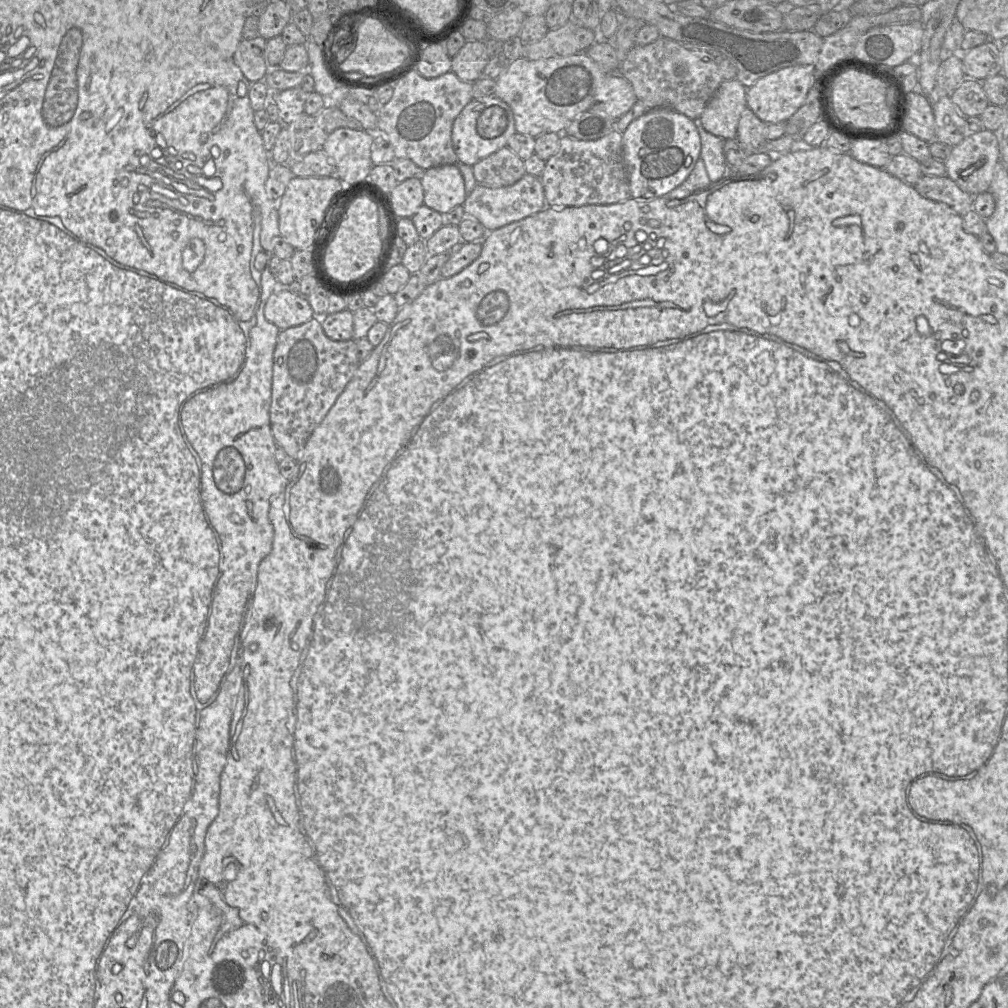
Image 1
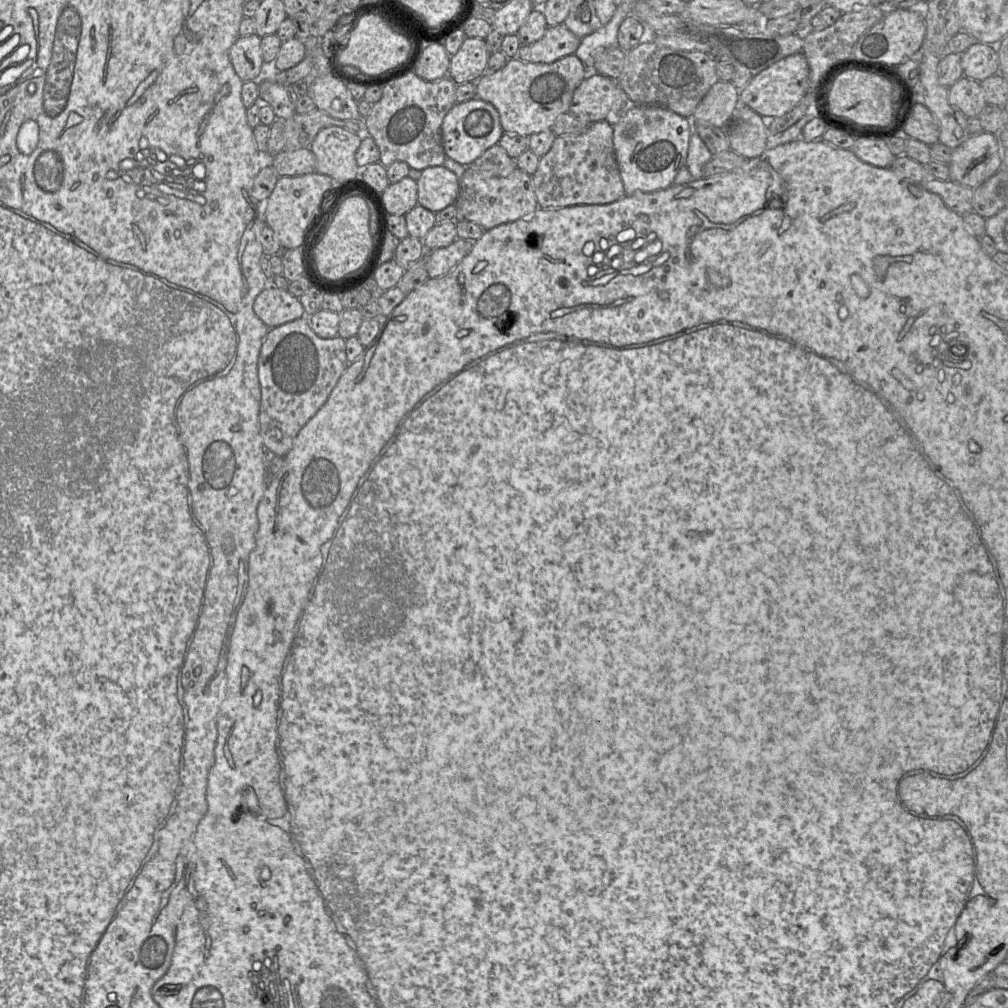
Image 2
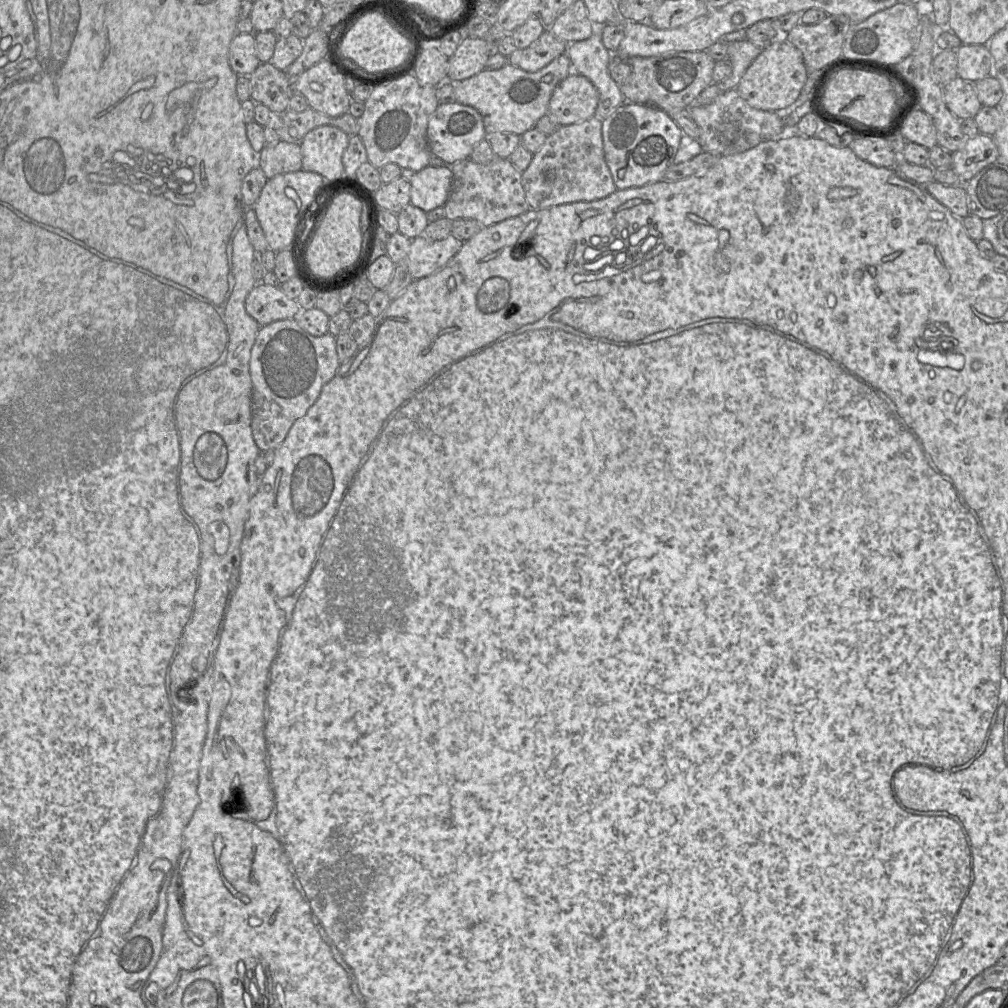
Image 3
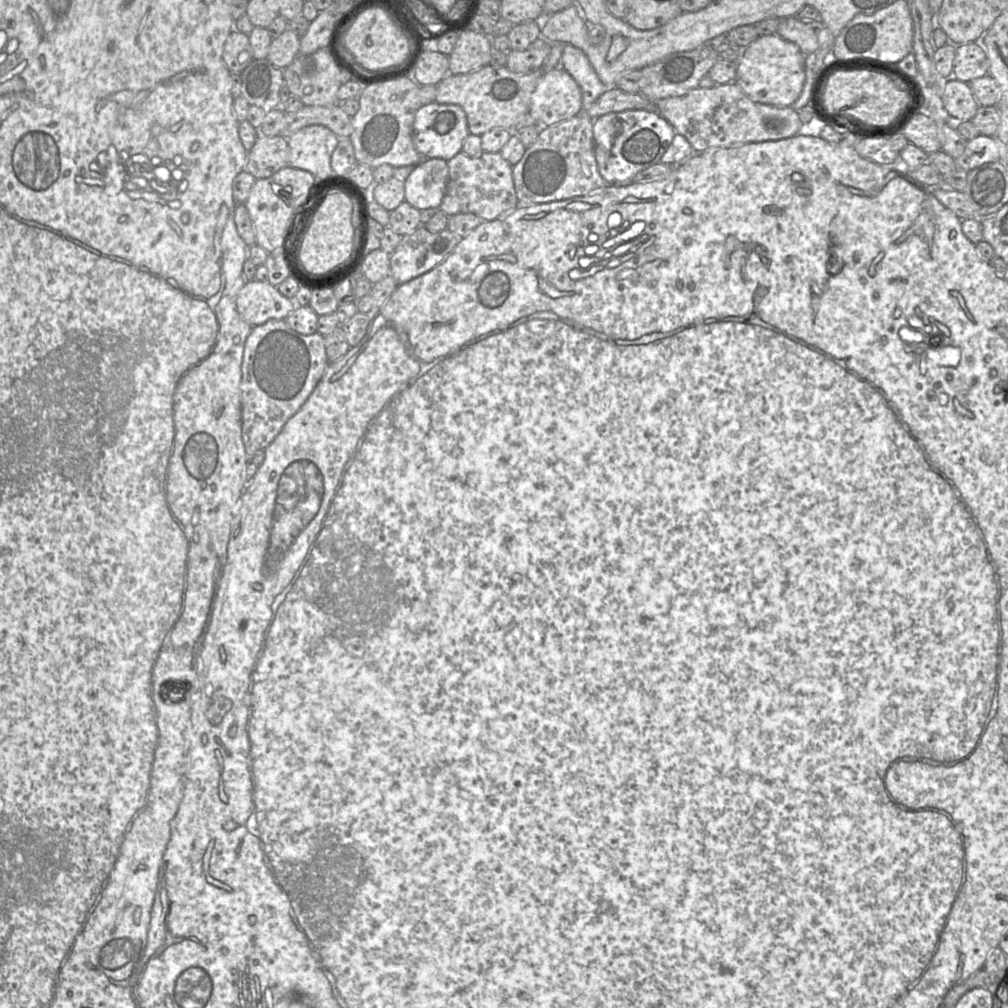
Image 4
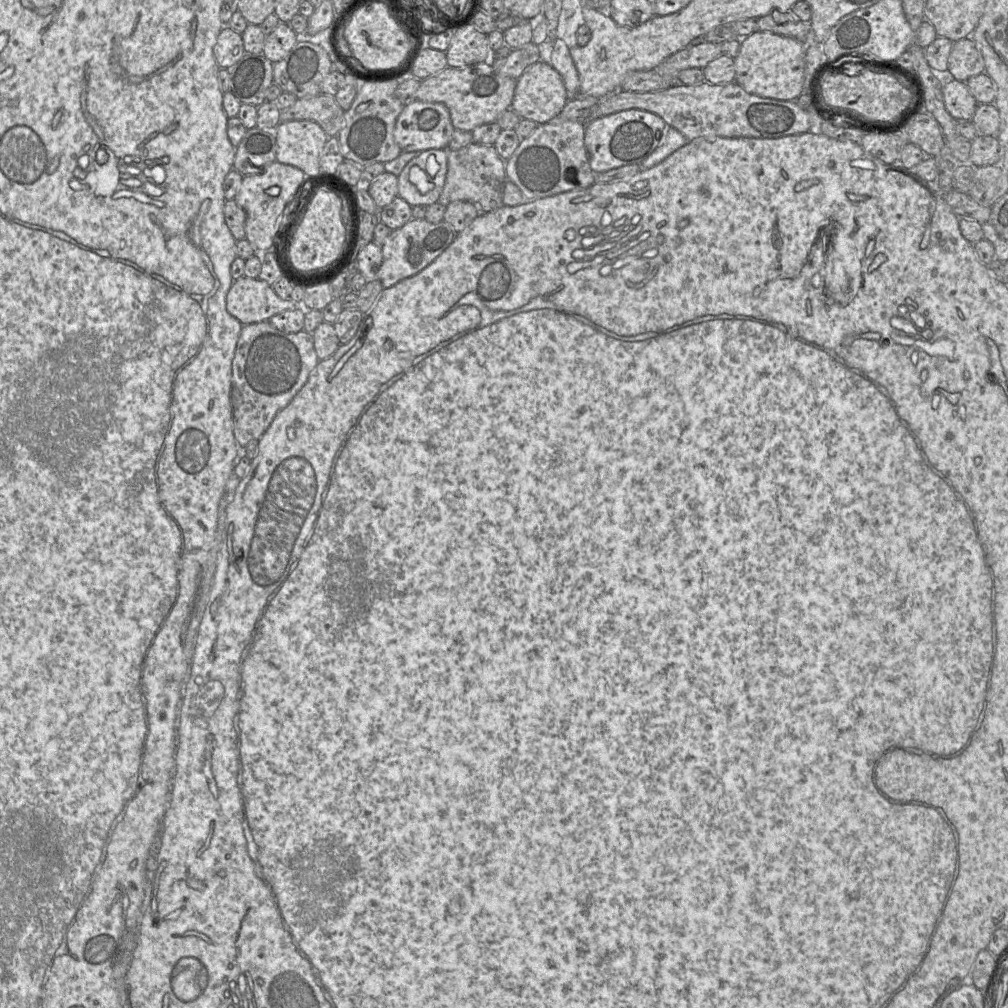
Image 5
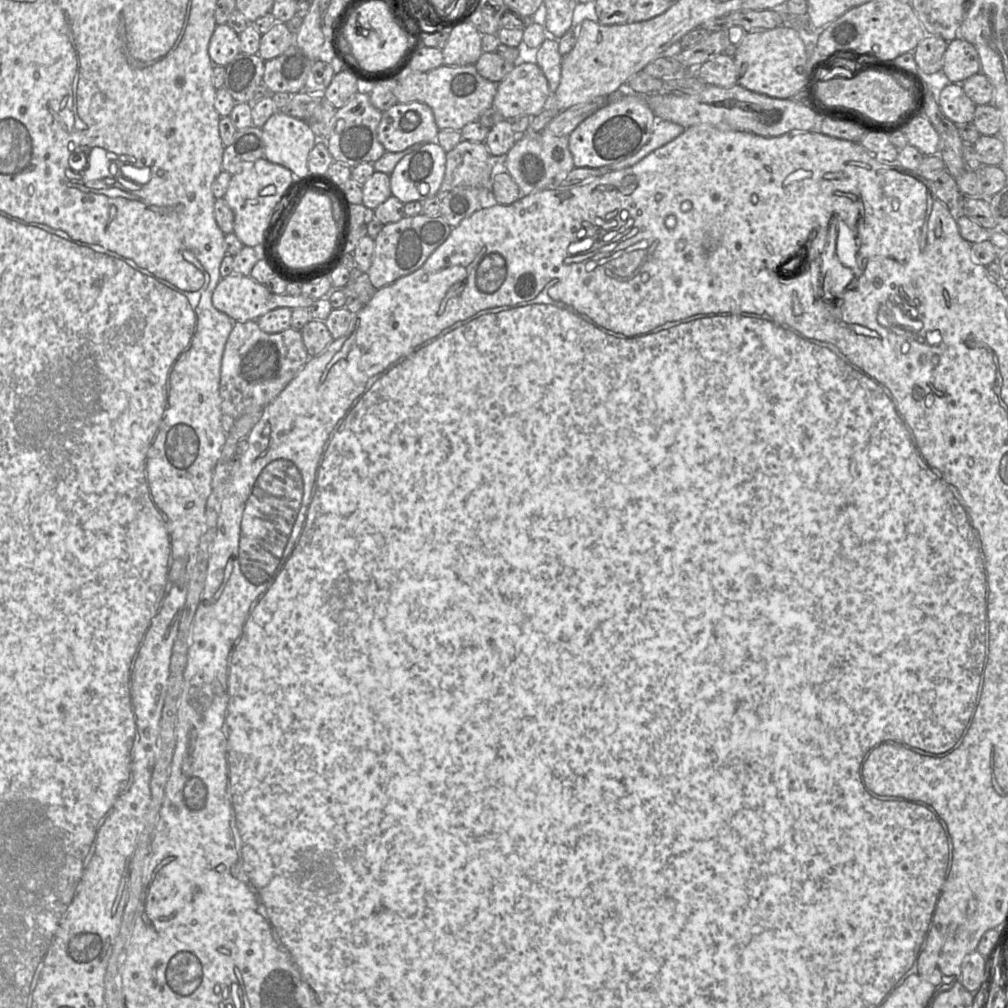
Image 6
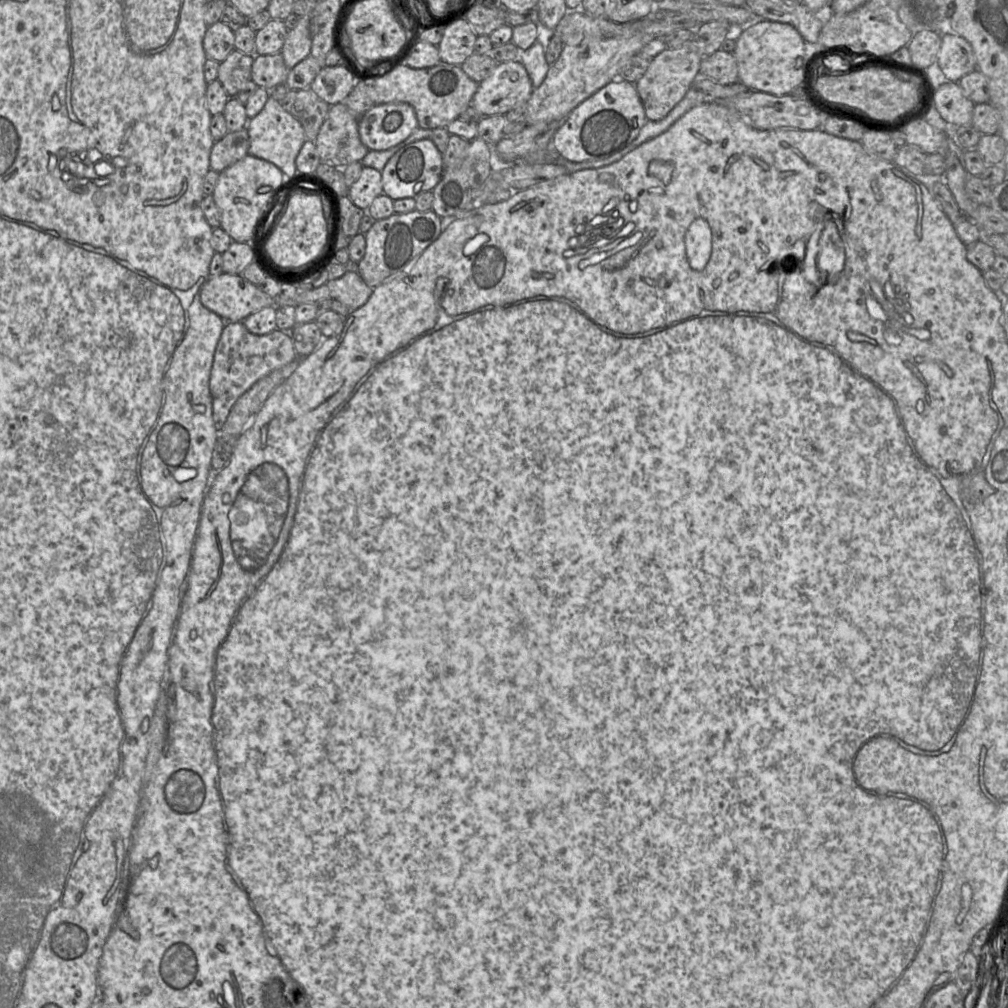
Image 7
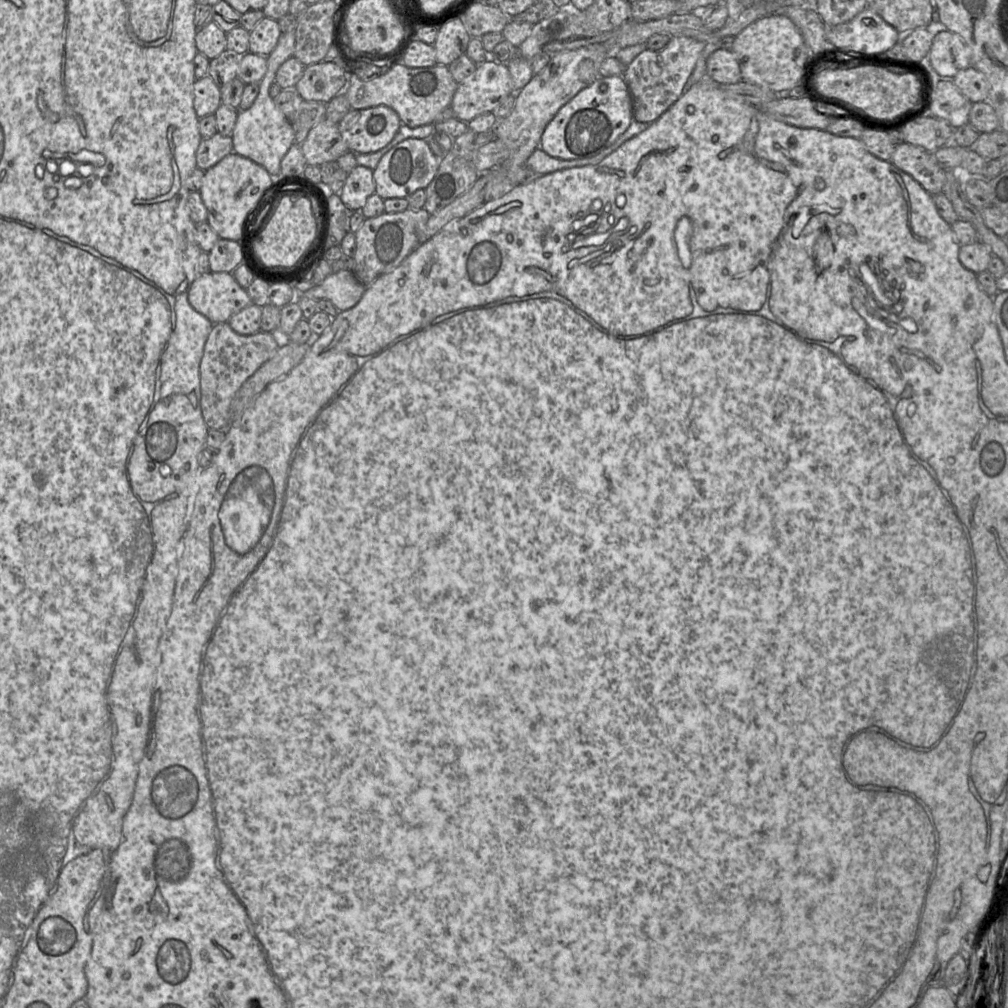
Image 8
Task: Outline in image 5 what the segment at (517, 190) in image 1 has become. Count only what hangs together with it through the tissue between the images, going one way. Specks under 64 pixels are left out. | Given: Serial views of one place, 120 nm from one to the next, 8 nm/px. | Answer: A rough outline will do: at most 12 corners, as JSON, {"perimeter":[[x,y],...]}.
{"perimeter":[[492,145],[447,151],[438,202],[503,206],[505,163]]}

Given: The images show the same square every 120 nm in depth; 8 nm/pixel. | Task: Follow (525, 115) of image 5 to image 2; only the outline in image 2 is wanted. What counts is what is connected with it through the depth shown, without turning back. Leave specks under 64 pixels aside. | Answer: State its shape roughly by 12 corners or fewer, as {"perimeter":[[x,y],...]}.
{"perimeter":[[589,71],[568,112],[603,121],[620,92],[616,80]]}

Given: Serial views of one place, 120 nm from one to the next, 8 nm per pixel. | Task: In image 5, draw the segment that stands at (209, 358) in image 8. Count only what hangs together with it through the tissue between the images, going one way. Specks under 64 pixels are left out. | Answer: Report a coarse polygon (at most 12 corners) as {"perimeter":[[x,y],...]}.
{"perimeter":[[242,326],[232,361],[238,445],[258,441],[319,359],[312,334]]}

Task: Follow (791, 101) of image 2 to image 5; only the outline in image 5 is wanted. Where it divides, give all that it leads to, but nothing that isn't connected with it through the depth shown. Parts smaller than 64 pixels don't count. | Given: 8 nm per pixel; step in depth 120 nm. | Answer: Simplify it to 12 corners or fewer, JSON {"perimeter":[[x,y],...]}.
{"perimeter":[[756,31],[740,40],[735,82],[763,98],[804,93],[806,45]]}

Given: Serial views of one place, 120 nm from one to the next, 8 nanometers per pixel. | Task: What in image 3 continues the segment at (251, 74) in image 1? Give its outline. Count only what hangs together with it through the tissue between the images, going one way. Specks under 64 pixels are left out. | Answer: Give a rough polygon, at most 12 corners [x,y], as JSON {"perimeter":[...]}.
{"perimeter":[[236,33],[229,63],[250,76],[261,64],[255,33]]}

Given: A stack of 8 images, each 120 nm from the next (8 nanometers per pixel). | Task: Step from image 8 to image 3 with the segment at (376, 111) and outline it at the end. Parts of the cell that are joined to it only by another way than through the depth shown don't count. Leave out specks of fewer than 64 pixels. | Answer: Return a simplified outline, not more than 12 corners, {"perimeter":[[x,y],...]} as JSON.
{"perimeter":[[441,103],[427,125],[432,155],[468,159],[485,138],[480,113]]}

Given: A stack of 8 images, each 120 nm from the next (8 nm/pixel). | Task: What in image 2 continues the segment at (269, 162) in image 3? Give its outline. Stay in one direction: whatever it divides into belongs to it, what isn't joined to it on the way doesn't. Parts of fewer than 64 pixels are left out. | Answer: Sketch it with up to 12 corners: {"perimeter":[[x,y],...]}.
{"perimeter":[[310,148],[283,150],[271,157],[280,177],[316,171]]}

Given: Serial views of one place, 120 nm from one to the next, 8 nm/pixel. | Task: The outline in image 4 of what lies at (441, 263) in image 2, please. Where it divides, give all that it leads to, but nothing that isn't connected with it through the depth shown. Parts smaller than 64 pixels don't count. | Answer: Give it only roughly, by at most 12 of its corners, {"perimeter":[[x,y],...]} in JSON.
{"perimeter":[[420,225],[389,256],[404,284],[439,265],[458,244],[448,229]]}

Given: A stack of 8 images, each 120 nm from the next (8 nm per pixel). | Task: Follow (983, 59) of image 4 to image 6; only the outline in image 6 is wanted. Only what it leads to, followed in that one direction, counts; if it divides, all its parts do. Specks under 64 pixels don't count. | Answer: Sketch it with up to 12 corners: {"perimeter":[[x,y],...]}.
{"perimeter":[[961,37],[947,44],[941,70],[961,84],[981,72],[975,47]]}

